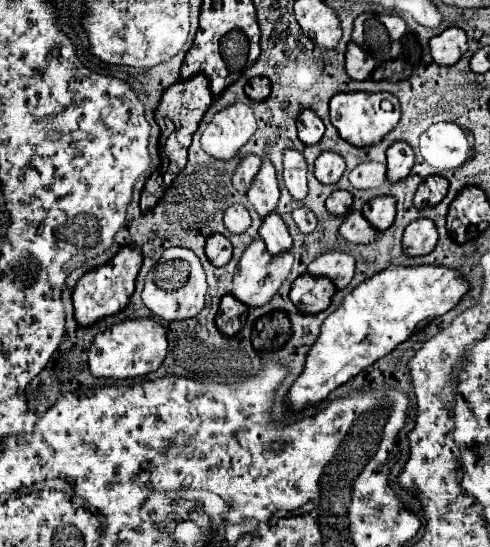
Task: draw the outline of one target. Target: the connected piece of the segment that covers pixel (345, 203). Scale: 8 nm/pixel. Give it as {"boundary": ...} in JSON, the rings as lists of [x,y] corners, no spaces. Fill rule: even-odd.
{"boundary":[[[334,190],[326,200],[326,208],[334,216],[346,216],[352,206],[352,194],[346,190]]]}

